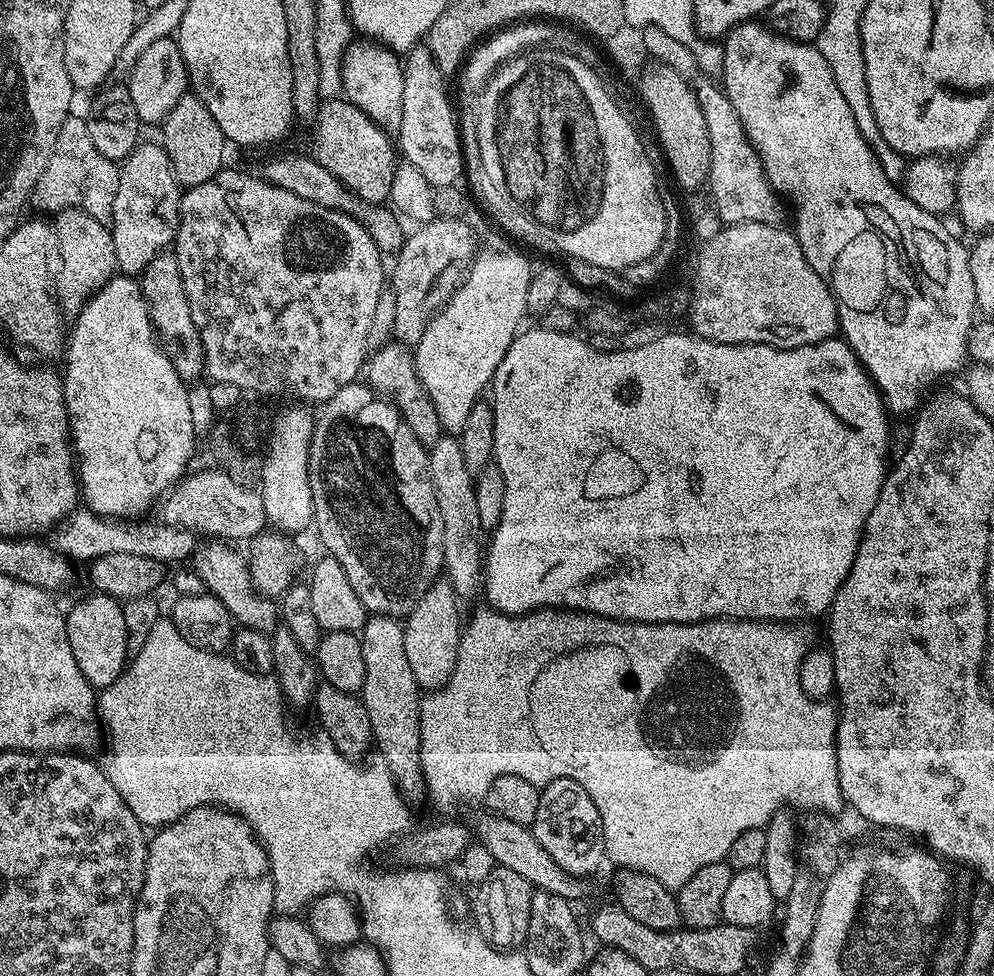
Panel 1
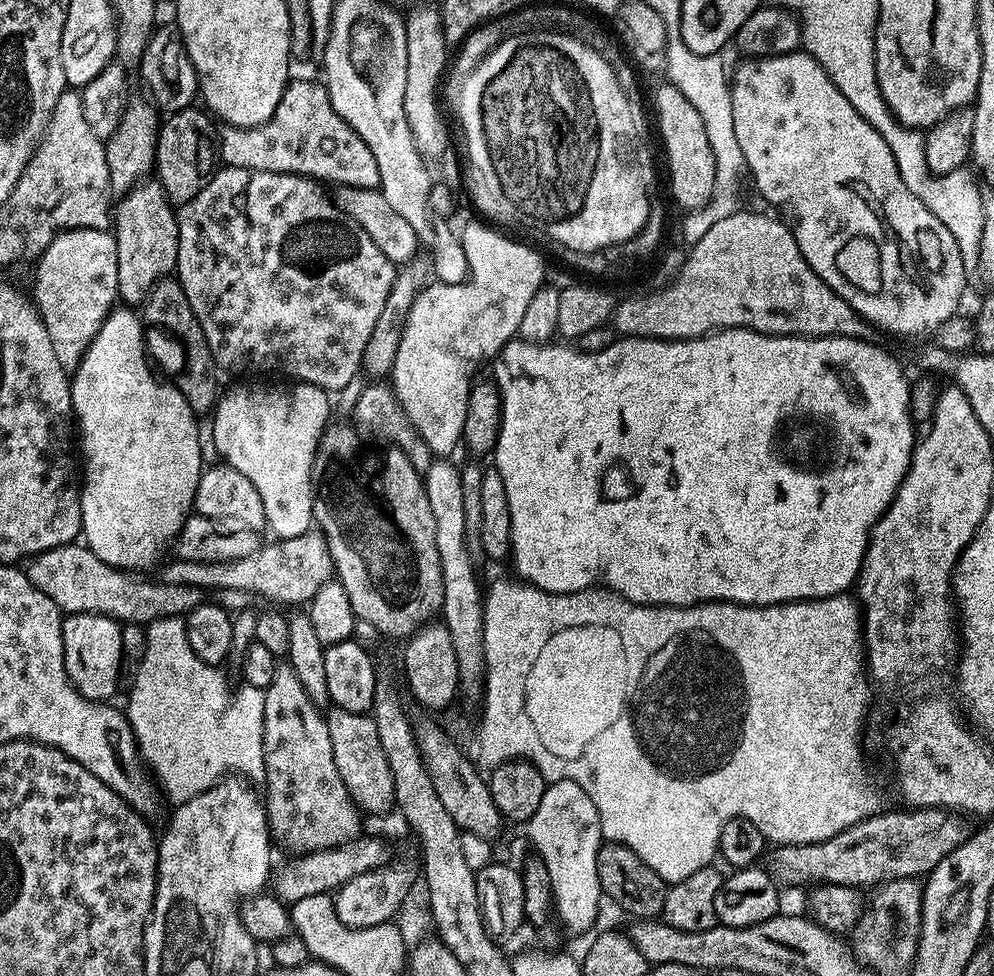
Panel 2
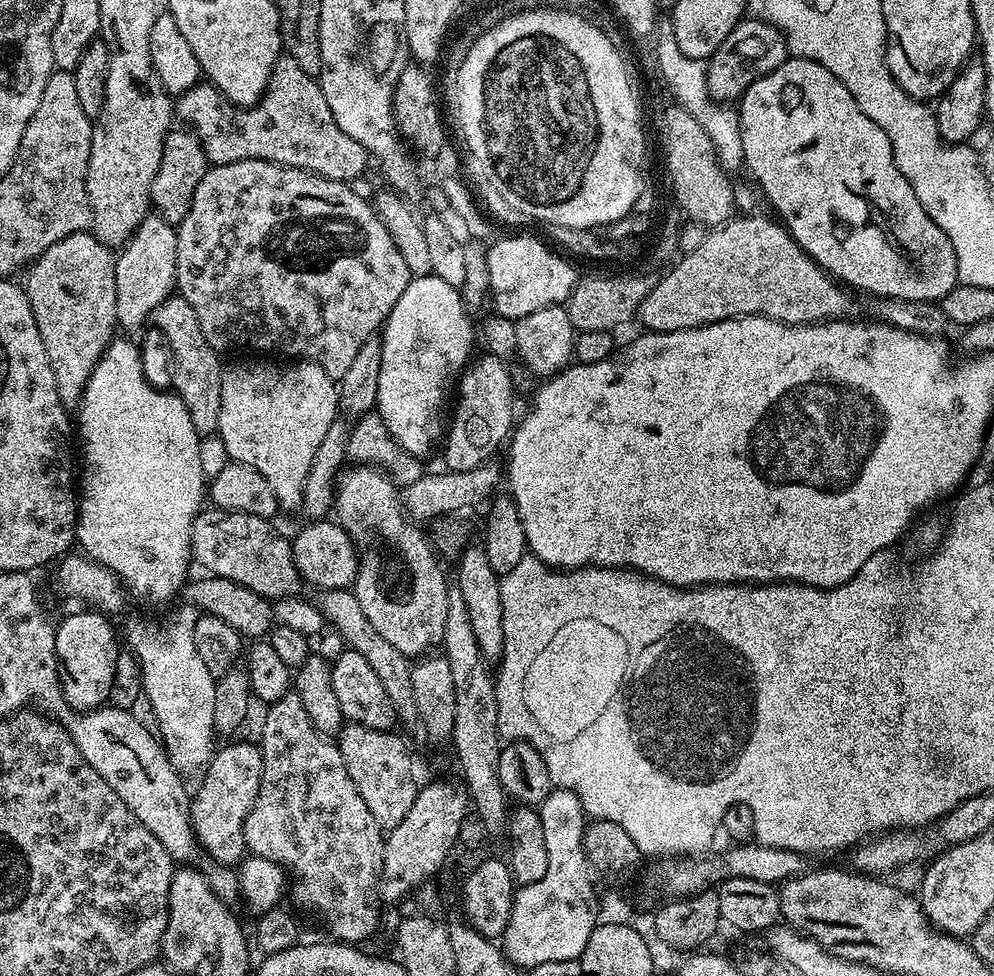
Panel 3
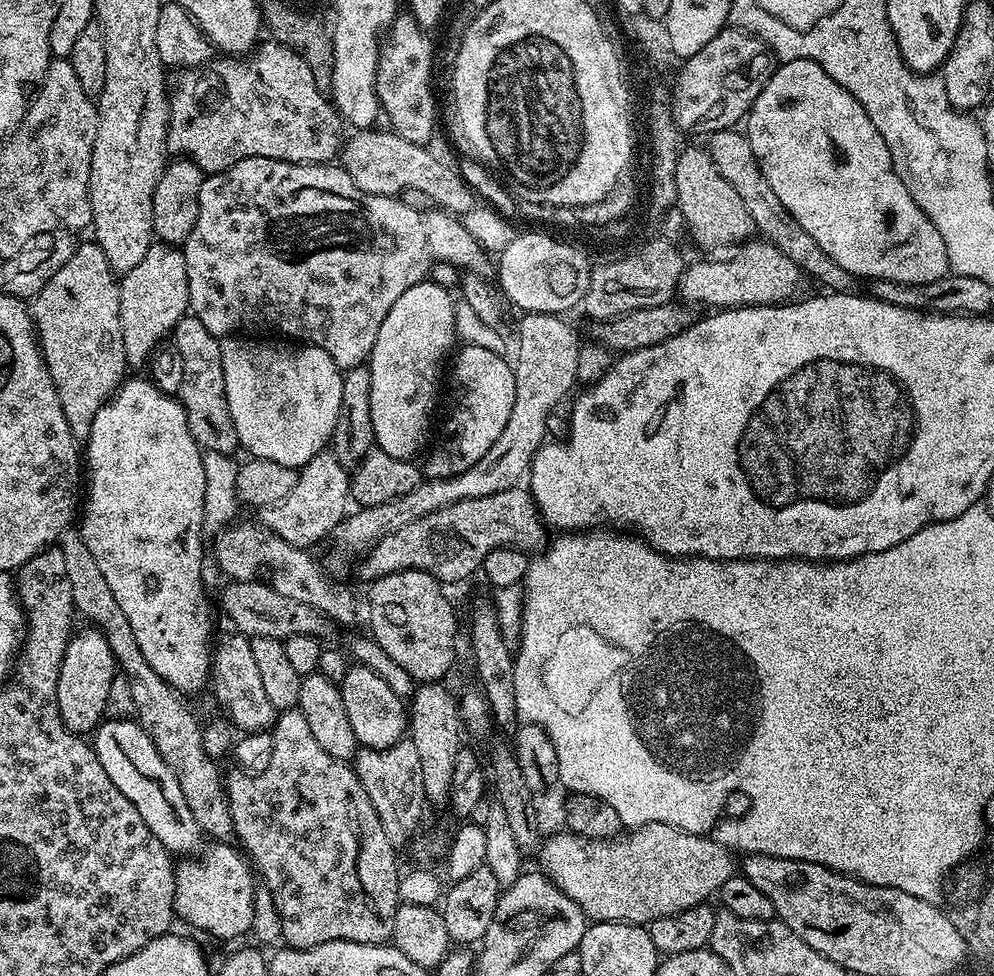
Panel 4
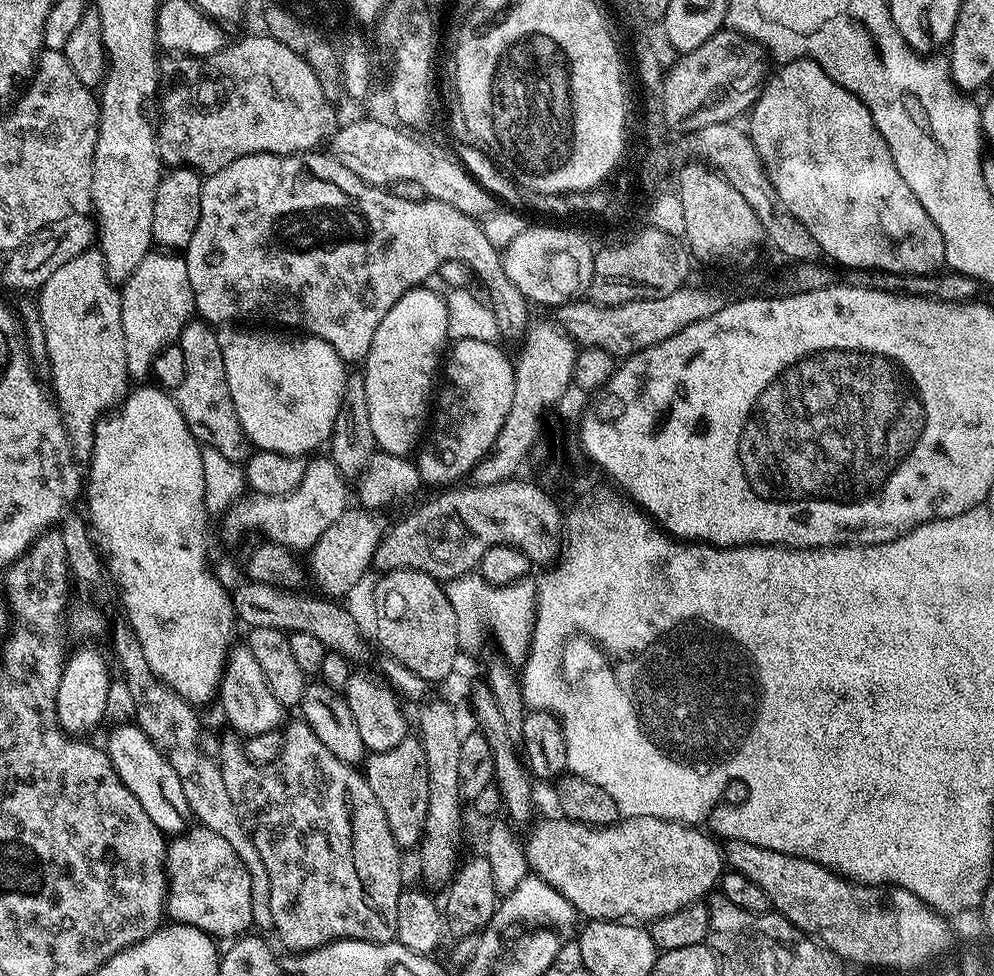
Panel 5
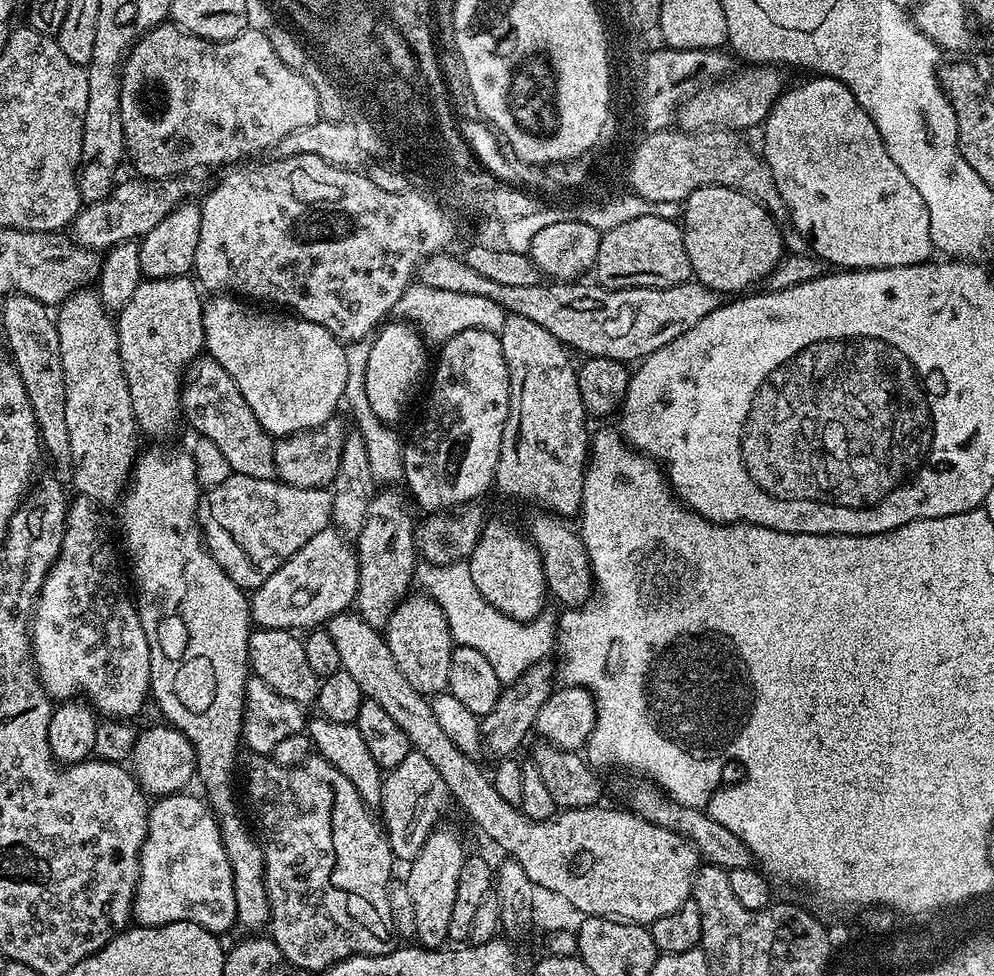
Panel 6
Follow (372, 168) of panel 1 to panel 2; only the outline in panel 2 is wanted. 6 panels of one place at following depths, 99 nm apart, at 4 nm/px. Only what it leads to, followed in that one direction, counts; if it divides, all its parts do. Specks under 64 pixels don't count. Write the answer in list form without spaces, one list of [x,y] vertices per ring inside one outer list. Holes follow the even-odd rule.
[[[293,79],[289,82],[278,102],[278,110],[274,110],[274,114],[262,126],[221,127],[218,132],[218,156],[229,168],[245,168],[251,172],[290,172],[293,176],[306,176],[317,182],[329,180],[332,186],[380,187],[378,162],[374,162],[370,146],[366,146],[360,135],[336,113],[323,83],[316,81],[315,84],[312,80]]]

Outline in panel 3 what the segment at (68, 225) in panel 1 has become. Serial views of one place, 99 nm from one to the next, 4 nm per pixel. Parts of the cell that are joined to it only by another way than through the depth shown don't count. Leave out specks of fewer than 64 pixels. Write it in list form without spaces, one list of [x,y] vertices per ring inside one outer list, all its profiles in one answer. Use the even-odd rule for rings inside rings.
[[[85,230],[70,234],[54,246],[50,246],[42,255],[36,257],[31,268],[28,284],[26,283],[28,301],[34,310],[34,322],[38,322],[38,334],[42,334],[42,342],[50,358],[50,370],[54,370],[58,398],[65,406],[79,405],[90,382],[90,374],[94,374],[98,362],[104,357],[105,350],[118,332],[116,256],[113,249],[93,236],[91,231]]]

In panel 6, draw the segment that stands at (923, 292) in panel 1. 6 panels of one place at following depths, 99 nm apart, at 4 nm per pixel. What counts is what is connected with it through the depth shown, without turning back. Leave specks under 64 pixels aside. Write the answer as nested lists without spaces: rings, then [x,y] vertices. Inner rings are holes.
[[[822,75],[812,79],[816,80],[781,92],[762,125],[762,155],[788,208],[790,224],[812,243],[811,251],[817,257],[840,270],[897,268],[931,261],[934,249],[926,202],[922,202],[910,178],[894,166],[894,158],[886,154],[878,126],[841,80]]]

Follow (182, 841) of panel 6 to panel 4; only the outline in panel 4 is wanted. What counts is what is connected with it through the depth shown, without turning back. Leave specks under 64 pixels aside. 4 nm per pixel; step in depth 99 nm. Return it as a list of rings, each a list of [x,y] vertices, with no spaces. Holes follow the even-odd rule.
[[[220,842],[205,854],[204,860],[196,862],[194,858],[184,858],[175,865],[176,870],[176,907],[175,915],[180,916],[188,924],[193,924],[196,928],[201,928],[204,932],[209,932],[212,936],[217,936],[220,940],[236,940],[239,936],[248,936],[252,930],[254,922],[254,900],[258,889],[257,881],[254,879],[253,869],[249,861],[245,859],[239,851],[227,848],[227,843]]]

